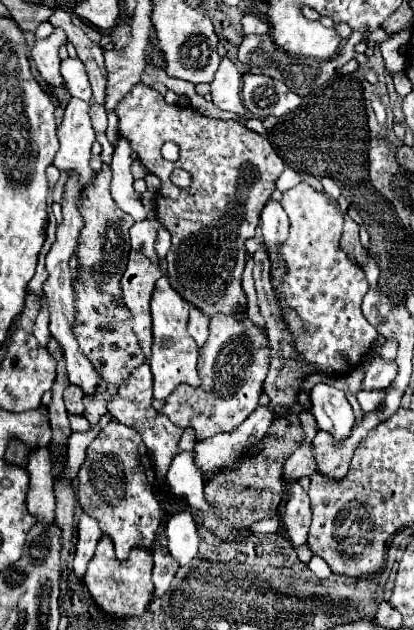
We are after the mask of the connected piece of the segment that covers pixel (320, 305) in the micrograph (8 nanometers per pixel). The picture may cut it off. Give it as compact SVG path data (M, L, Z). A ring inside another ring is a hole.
M297 184L295 188L283 194L281 206L285 208L291 220L291 234L285 246L281 248L281 254L289 266L289 274L285 276L285 282L279 288L275 288L275 296L279 298L283 316L289 322L289 328L295 336L295 344L301 358L309 364L315 364L319 368L319 374L347 374L361 364L363 356L371 350L373 342L377 340L377 330L365 320L361 312L361 300L369 290L365 272L357 264L353 264L341 250L339 238L343 228L343 216L323 192L307 184Z

